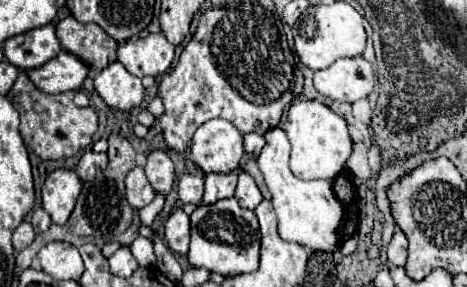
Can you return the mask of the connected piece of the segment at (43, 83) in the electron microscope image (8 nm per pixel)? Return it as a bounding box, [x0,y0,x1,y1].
[25,51,91,93]

